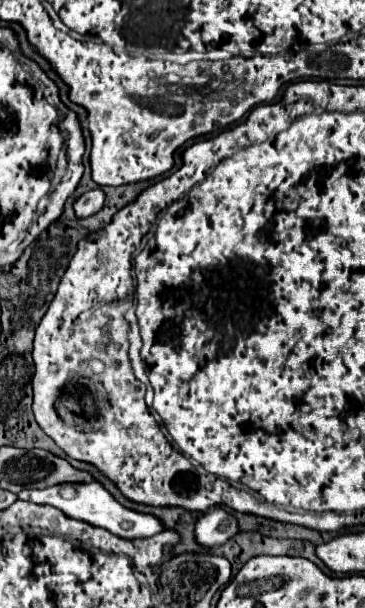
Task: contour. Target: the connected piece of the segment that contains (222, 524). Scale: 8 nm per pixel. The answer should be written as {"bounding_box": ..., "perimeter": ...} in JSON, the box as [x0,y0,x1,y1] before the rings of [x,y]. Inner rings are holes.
{"bounding_box":[196,508,240,548],"perimeter":[[[212,508],[208,510],[198,522],[196,522],[196,540],[208,548],[224,544],[228,538],[240,532],[238,520],[228,514],[224,508]]]}

